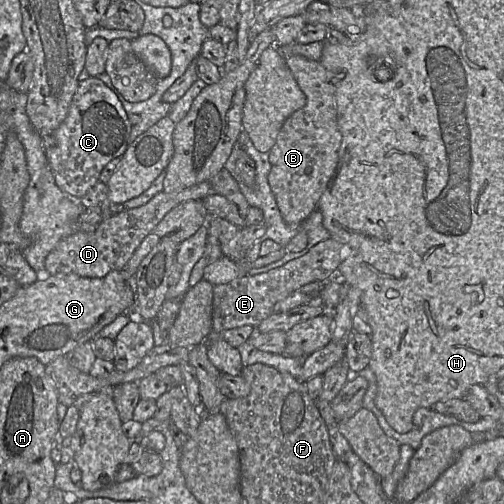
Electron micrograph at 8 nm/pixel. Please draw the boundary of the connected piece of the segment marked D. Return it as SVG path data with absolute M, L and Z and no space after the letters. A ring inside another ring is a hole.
M209 181L193 185L178 192L166 193L164 191L156 194L146 204L131 209L117 208L111 216L106 217L95 229L94 232L75 232L60 240L55 248L48 254L45 260L45 271L38 272L39 280L45 280L49 276L58 274L76 274L87 278L102 278L113 270L121 271L145 239L145 237L158 225L163 217L173 208L182 202L189 200L203 200L208 195L215 194Z

